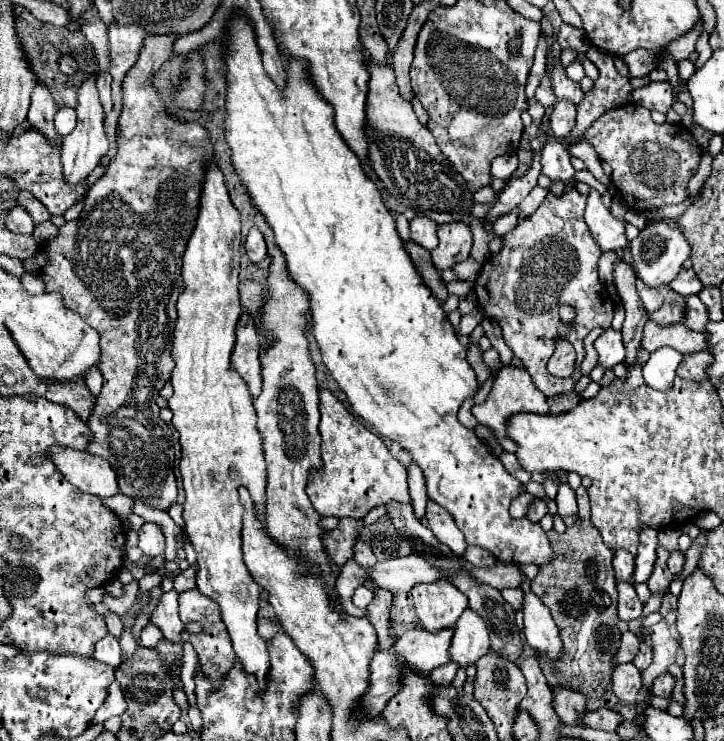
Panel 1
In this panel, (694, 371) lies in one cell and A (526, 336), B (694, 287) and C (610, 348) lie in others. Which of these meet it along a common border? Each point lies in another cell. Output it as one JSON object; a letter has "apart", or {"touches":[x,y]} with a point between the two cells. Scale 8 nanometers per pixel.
{"A":"apart","B":"apart","C":"apart"}

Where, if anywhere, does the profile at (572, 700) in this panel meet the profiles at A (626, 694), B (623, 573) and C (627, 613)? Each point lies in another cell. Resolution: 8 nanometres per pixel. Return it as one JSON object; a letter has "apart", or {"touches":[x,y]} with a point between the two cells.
{"A":"apart","B":"apart","C":"apart"}

